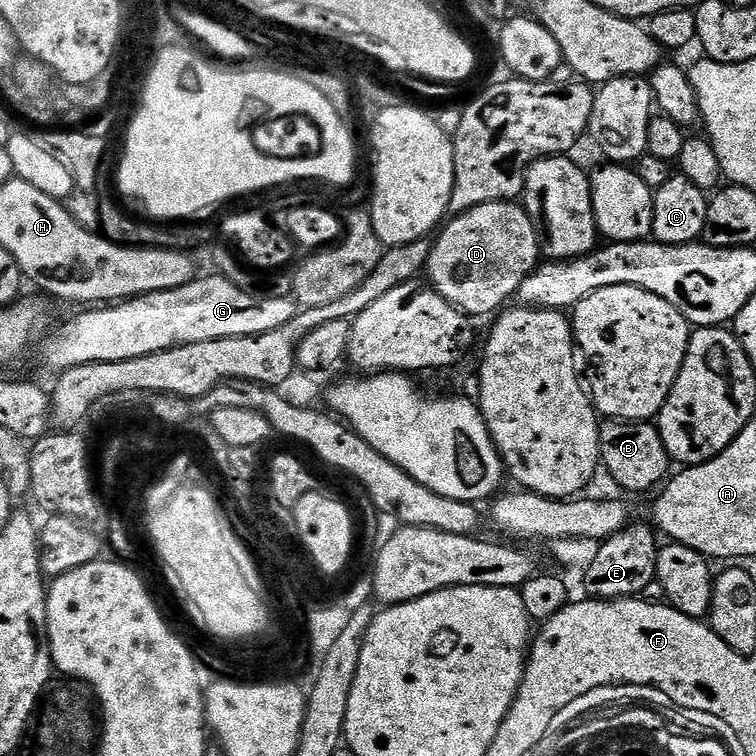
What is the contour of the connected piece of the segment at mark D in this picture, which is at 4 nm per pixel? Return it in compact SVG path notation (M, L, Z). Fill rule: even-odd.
M499 200L459 213L439 229L436 238L428 259L427 283L472 318L499 313L542 260L534 222L516 202Z

